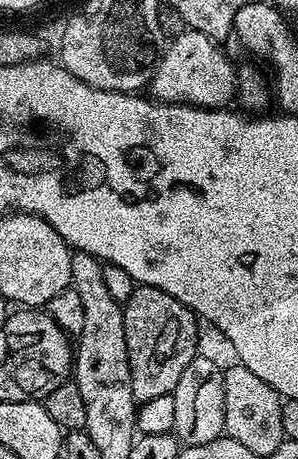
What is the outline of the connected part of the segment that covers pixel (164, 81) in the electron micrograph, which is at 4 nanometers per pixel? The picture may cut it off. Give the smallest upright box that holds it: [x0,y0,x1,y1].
[148,30,240,109]

